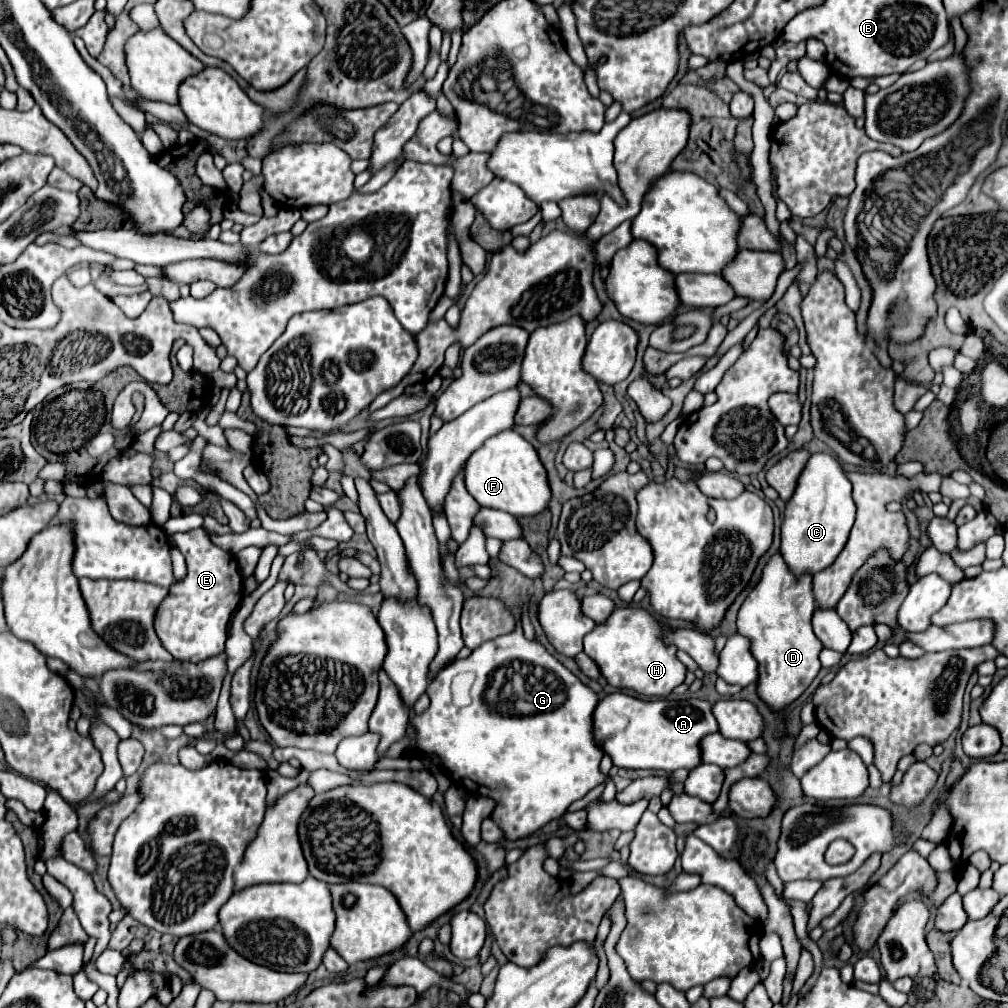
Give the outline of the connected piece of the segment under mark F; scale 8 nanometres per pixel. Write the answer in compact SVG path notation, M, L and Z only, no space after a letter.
M514 429L500 431L470 455L464 465L464 483L468 493L482 507L502 509L510 515L536 515L550 503L546 469L542 467L534 447Z

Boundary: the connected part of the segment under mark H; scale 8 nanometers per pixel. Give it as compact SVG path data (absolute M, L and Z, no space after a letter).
M640 607L614 609L606 623L600 623L584 639L584 653L598 663L598 669L612 687L632 689L646 697L666 697L686 679L686 665L676 659L676 647L662 643L662 631L670 629Z

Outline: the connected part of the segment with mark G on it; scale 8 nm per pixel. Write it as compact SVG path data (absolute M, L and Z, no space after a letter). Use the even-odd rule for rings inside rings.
M520 621L516 623L514 631L482 643L472 651L470 657L456 659L452 665L442 669L438 677L428 685L426 693L430 697L430 707L410 719L410 725L414 727L414 741L404 735L382 755L378 753L378 733L368 731L364 735L346 737L336 749L338 763L346 769L374 771L382 757L398 759L404 757L408 749L412 749L416 755L438 757L454 783L460 783L472 795L494 799L496 807L490 817L500 823L506 841L524 839L546 823L560 819L574 801L582 799L590 789L606 779L600 773L600 761L604 753L592 735L592 713L598 705L596 693L586 687L574 673L570 673L560 661L556 661L540 643L526 639ZM464 671L474 671L476 675L476 681L470 689L472 703L466 707L456 707L452 703L450 685L452 679Z

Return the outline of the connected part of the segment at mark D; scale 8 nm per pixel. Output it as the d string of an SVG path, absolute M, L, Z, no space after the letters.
M776 553L764 567L760 583L746 597L746 601L738 613L738 633L744 635L746 639L750 639L750 653L754 655L754 659L758 661L758 667L760 667L758 687L756 687L758 697L776 713L784 711L790 703L794 703L820 671L818 653L824 649L824 645L818 641L816 635L812 635L812 625L810 625L812 613L814 613L814 595L812 595L810 575L794 577L790 573L790 569L786 567L784 559L780 557L780 553Z

